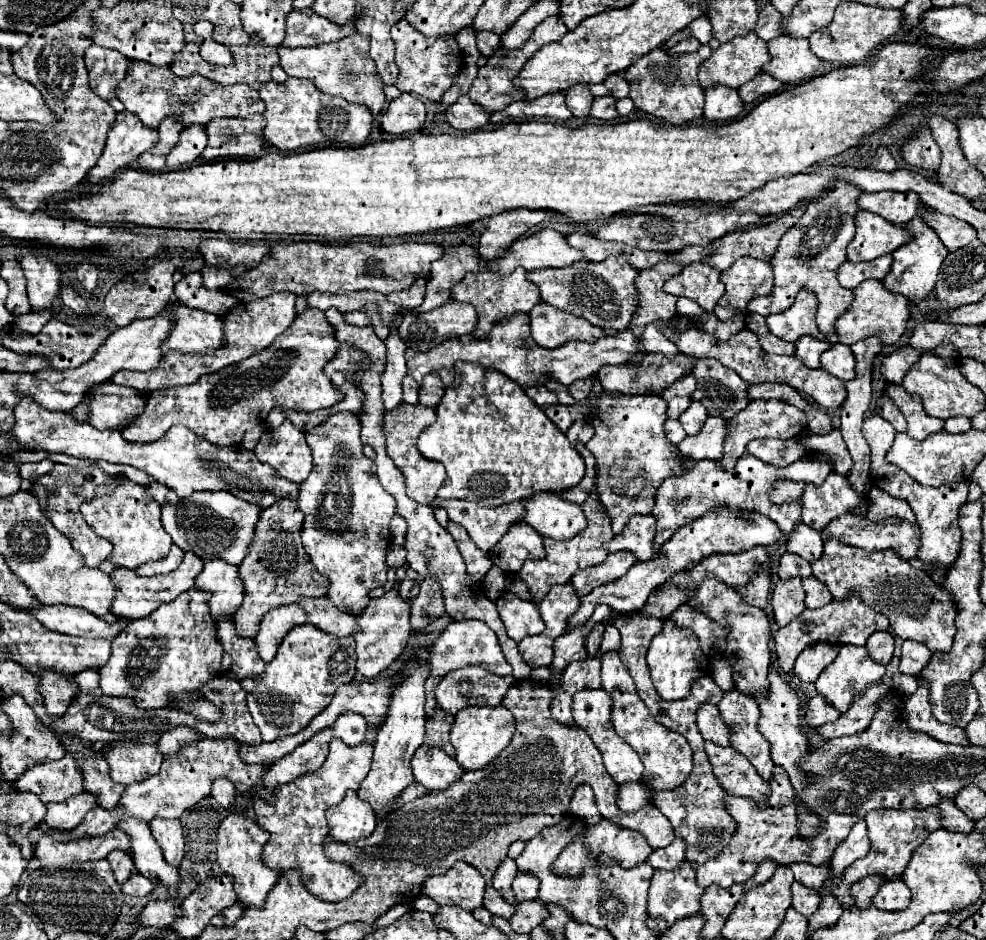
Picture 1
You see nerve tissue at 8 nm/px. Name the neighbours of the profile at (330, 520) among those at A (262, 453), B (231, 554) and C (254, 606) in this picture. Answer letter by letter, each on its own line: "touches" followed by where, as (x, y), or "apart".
A: touches (312, 458)
B: apart
C: touches (305, 549)

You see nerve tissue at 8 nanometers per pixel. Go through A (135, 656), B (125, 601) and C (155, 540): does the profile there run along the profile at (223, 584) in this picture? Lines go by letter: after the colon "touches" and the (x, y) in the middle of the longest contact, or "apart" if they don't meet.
A: touches (208, 600)
B: touches (199, 573)
C: apart

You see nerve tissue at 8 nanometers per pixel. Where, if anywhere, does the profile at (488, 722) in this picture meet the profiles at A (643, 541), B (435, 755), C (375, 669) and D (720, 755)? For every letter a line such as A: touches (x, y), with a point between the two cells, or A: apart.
A: apart
B: touches (459, 764)
C: apart
D: apart

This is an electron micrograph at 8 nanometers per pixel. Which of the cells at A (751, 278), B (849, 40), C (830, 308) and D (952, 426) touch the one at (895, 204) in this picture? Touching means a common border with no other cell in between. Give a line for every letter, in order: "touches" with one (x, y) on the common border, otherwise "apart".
A: apart
B: apart
C: touches (857, 201)
D: apart

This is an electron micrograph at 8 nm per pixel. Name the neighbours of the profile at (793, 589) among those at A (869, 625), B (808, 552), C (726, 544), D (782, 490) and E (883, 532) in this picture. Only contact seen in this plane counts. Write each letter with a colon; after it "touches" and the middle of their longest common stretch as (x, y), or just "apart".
A: touches (792, 618)
B: apart
C: apart
D: apart
E: apart

